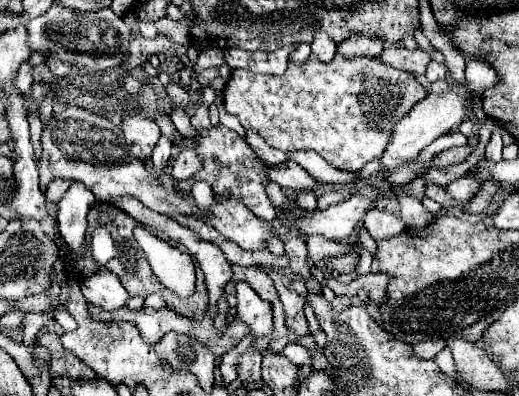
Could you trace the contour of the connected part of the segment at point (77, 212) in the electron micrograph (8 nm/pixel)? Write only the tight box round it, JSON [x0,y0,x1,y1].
[58,180,95,250]

